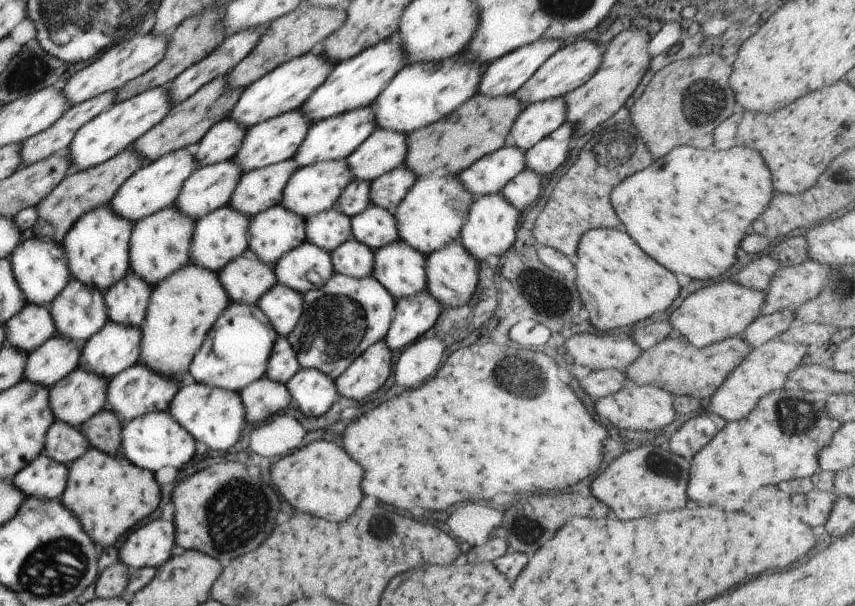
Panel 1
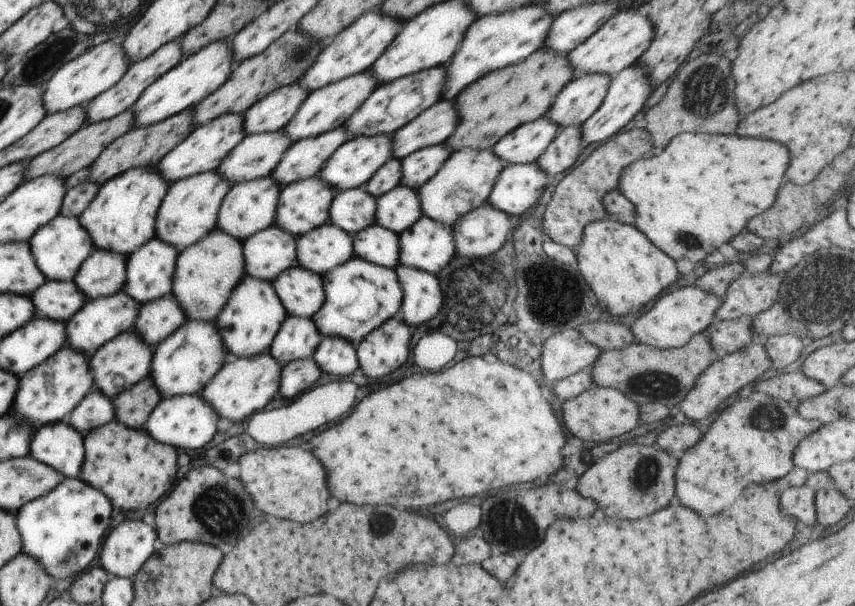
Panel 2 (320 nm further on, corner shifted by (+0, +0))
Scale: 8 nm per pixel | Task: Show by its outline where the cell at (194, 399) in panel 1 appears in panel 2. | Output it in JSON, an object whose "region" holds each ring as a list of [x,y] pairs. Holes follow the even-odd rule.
{"region":[[[269,352],[250,358],[233,358],[222,366],[213,379],[201,390],[200,396],[222,417],[234,423],[261,411],[274,395],[281,383],[282,365]]]}

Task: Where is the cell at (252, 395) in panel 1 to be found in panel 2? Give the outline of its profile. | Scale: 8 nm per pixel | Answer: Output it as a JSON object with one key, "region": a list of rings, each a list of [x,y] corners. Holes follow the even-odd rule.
{"region":[[[314,358],[294,360],[281,370],[281,383],[278,394],[290,400],[295,399],[304,390],[312,388],[321,378],[323,370],[314,362]]]}

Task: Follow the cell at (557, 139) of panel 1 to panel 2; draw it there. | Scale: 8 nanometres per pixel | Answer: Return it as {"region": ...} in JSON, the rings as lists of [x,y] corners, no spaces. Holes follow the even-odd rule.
{"region":[[[633,65],[632,67],[626,68],[623,72],[616,74],[611,79],[612,82],[610,82],[608,94],[606,94],[602,106],[586,122],[582,122],[580,126],[583,147],[604,142],[604,140],[608,140],[608,138],[620,132],[644,108],[646,100],[652,96],[652,92],[655,90],[655,88],[652,88],[650,80],[648,80],[648,74],[640,66]]]}

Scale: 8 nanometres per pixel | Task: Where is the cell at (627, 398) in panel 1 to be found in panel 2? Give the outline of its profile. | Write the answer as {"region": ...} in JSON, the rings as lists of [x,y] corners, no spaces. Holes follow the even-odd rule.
{"region":[[[588,387],[576,398],[564,401],[562,404],[562,422],[566,430],[570,430],[580,440],[594,440],[594,442],[606,442],[612,438],[618,438],[622,434],[628,434],[637,426],[640,426],[638,416],[638,404],[630,400],[623,392],[610,387]]]}

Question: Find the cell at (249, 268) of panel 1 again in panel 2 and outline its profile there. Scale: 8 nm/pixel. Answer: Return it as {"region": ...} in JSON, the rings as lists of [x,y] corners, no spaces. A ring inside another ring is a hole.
{"region":[[[276,225],[250,236],[242,246],[245,276],[272,283],[282,272],[296,265],[296,242],[292,234],[280,230]]]}

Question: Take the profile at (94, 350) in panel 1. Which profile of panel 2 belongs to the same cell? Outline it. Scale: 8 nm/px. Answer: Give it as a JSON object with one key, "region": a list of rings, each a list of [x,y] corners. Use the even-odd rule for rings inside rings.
{"region":[[[170,295],[141,306],[134,322],[134,332],[154,351],[185,322],[184,310]]]}

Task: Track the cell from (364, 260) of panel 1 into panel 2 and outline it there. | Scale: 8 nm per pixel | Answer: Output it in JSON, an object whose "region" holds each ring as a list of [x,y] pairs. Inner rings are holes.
{"region":[[[374,222],[351,236],[354,254],[372,264],[395,269],[400,260],[398,236],[396,232],[382,228]]]}

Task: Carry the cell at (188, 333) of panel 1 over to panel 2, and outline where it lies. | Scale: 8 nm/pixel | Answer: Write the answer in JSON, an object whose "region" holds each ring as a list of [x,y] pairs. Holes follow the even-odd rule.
{"region":[[[212,230],[204,240],[188,246],[176,258],[176,268],[172,276],[174,300],[184,310],[186,321],[215,322],[226,306],[232,292],[245,277],[243,242],[232,238],[222,230]]]}

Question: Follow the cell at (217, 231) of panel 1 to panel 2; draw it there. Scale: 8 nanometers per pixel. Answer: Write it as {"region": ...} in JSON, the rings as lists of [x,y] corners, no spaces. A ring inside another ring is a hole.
{"region":[[[272,175],[231,186],[222,200],[216,229],[244,243],[250,236],[275,225],[280,190],[278,184],[272,180]]]}

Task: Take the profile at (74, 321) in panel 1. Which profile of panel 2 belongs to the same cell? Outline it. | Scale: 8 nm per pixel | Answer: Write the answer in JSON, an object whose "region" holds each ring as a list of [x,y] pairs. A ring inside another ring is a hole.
{"region":[[[96,249],[80,266],[74,284],[87,301],[114,296],[124,287],[126,262],[116,252]]]}

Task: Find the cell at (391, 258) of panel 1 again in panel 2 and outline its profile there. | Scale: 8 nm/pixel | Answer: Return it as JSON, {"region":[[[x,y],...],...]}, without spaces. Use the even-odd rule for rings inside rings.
{"region":[[[421,216],[408,231],[399,234],[400,266],[440,274],[454,256],[453,228]]]}

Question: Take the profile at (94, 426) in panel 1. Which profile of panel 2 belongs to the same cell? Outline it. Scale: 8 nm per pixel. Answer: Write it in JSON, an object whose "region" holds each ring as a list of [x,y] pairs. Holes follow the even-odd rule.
{"region":[[[149,374],[113,398],[115,418],[127,427],[140,429],[161,400],[161,392]]]}

